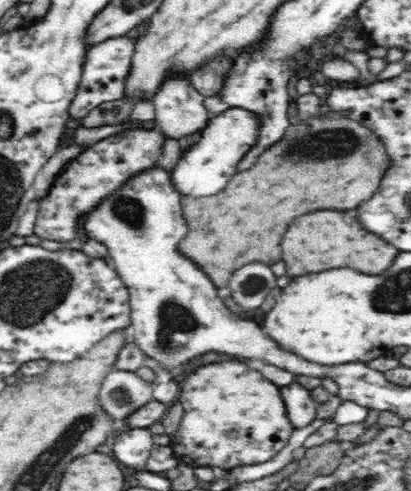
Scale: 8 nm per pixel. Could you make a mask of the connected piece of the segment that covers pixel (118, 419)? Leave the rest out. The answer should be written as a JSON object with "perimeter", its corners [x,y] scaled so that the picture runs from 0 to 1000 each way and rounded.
{"perimeter":[[[273,749],[248,772],[236,827],[270,859],[277,880],[287,882],[321,876],[311,851],[370,815],[375,804],[367,780],[331,760]]]}

